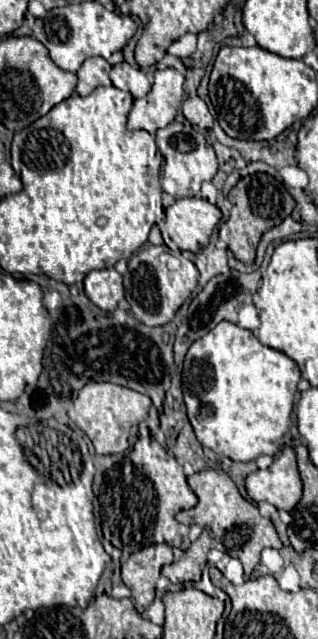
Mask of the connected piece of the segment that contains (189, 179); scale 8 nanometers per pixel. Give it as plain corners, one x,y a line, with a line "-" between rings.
171,122
169,126
157,130
157,148
161,156
165,158
163,172
161,172
161,188
175,196
175,198
191,198
199,196
201,182
211,180
217,174
217,158
213,152
213,146
207,144
205,136
195,132
187,122

